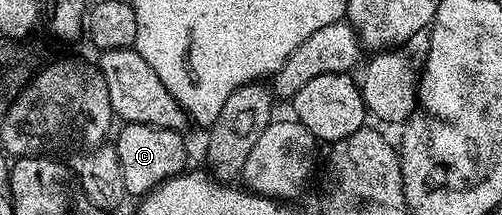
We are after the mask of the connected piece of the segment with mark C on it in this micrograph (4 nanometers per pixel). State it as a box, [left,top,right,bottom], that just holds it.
[115,123,189,197]

